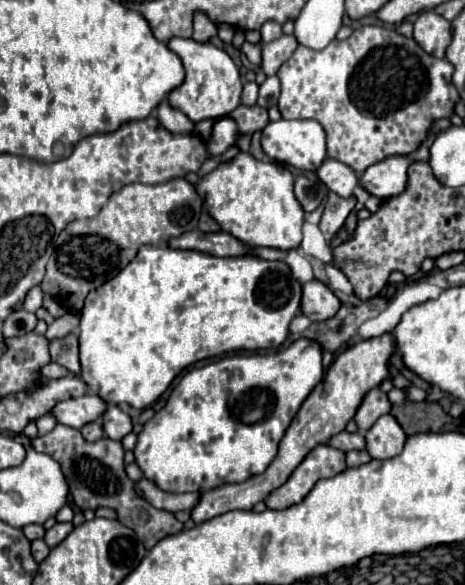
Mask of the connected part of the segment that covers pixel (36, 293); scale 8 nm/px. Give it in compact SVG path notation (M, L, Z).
M37 285L37 287L33 287L33 289L27 293L23 307L25 307L27 311L33 311L33 313L35 313L35 311L41 307L41 303L43 303L43 289Z

